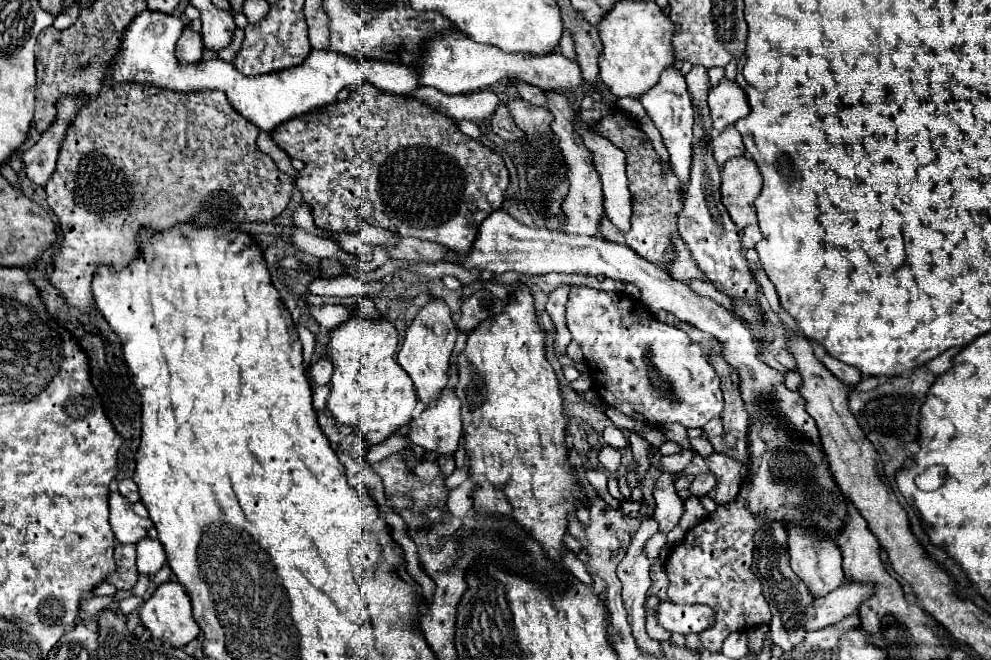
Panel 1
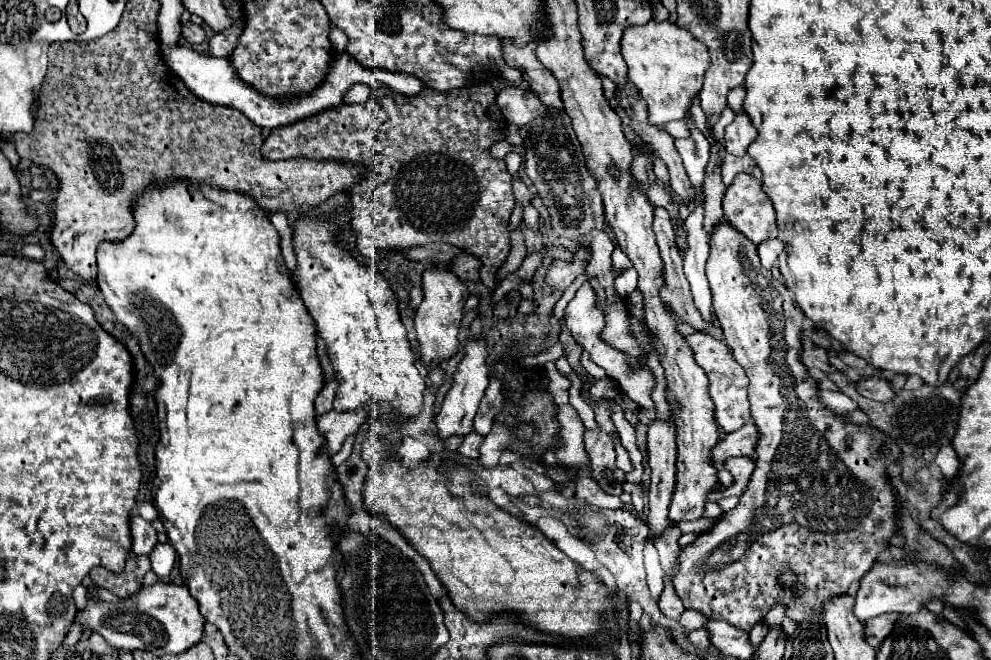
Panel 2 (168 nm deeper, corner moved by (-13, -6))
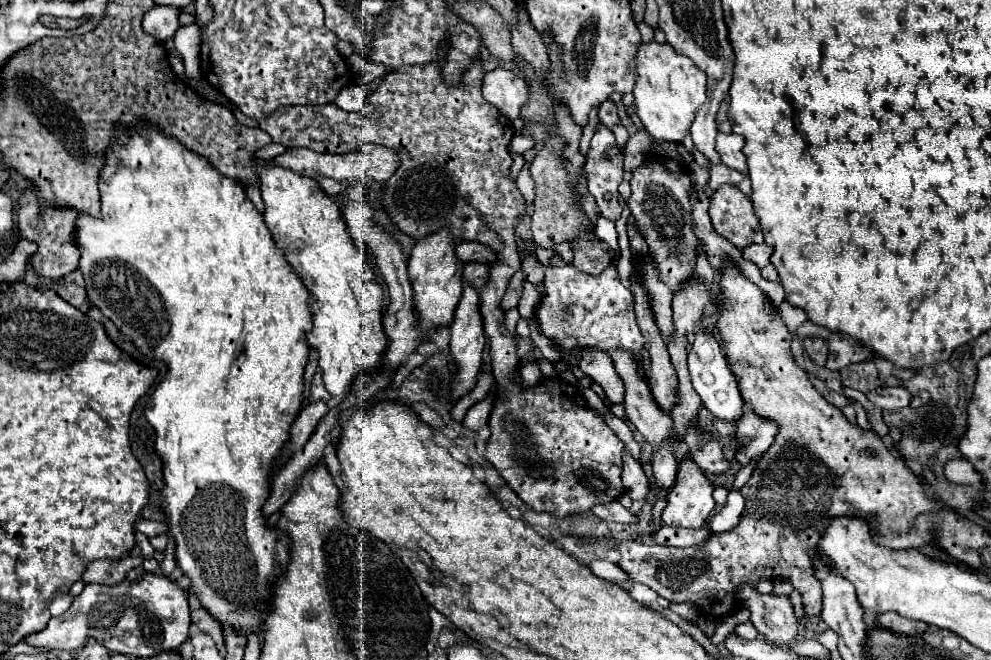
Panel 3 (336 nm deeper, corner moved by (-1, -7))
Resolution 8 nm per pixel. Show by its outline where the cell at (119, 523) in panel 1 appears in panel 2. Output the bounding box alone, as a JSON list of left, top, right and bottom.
[129,515,157,555]

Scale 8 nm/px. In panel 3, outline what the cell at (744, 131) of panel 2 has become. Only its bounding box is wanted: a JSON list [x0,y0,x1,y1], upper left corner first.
[717,134,747,176]

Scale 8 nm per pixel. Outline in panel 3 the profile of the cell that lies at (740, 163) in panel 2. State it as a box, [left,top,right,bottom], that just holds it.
[709,164,743,190]

